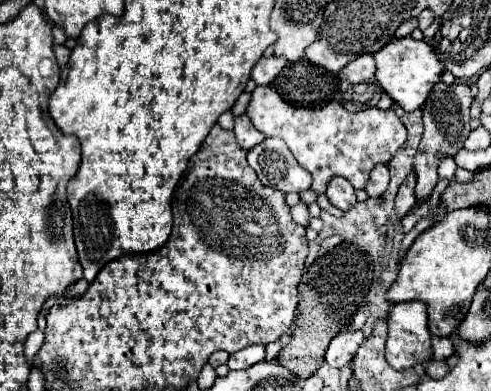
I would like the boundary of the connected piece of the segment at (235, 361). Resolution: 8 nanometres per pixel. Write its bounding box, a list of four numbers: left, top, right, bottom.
[229,345,265,371]

